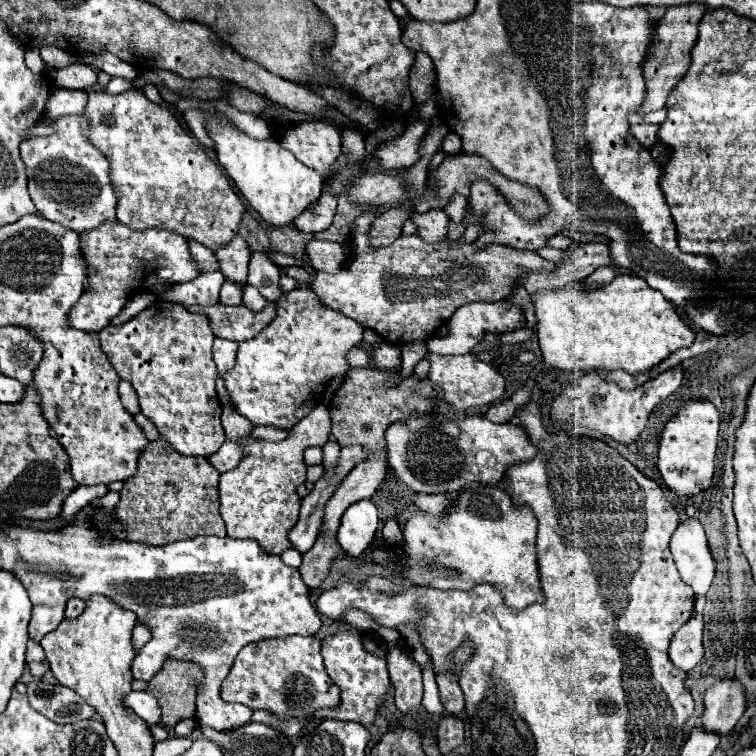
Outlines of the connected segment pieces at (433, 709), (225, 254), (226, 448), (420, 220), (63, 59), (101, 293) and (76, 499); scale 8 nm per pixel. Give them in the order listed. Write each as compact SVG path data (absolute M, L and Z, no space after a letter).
M428 661L424 667L422 667L422 675L424 675L424 699L422 699L422 705L428 713L432 715L442 715L444 713L444 707L440 703L440 697L438 697L438 685L434 681L434 669L432 669L432 661Z
M234 237L228 245L222 247L222 251L216 251L214 255L220 263L220 271L226 281L246 285L250 251L248 251L248 245L244 243L244 239Z
M226 441L212 457L208 457L210 465L212 465L214 469L218 469L220 473L226 473L226 471L230 471L232 467L236 467L240 459L242 459L242 447L238 447L238 445L232 443L232 441Z
M434 209L428 213L412 213L410 221L416 225L416 235L422 237L426 243L444 241L448 235L448 221L450 217L442 209Z
M42 47L40 49L42 53L42 59L46 65L54 67L54 69L60 69L60 67L66 67L66 65L72 65L72 63L78 63L78 57L72 57L70 53L58 49L58 47Z
M106 221L92 231L84 231L80 235L80 247L82 247L82 251L86 251L88 279L84 283L84 293L80 295L76 305L72 305L72 311L68 311L68 325L88 331L88 333L98 333L100 329L110 325L110 319L116 317L120 313L120 309L138 293L138 287L152 289L156 283L160 283L154 279L164 279L164 283L168 283L168 285L178 285L178 283L192 281L200 275L200 269L194 263L194 257L190 255L188 241L184 237L180 237L178 233L166 231L166 229L136 231L136 229L122 225L120 221Z
M92 485L92 487L76 487L64 501L64 507L62 507L62 517L66 521L72 519L74 513L78 513L80 509L84 509L92 499L98 499L102 495L108 493L108 487L106 485Z

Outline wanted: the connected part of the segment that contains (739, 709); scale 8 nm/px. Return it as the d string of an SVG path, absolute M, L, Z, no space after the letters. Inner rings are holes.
M722 679L712 685L704 695L704 715L702 725L708 731L726 735L738 723L746 711L744 685L738 679Z

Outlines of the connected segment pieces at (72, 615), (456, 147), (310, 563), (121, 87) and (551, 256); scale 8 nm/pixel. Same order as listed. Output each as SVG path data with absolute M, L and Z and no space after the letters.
M72 597L72 599L68 601L68 605L66 605L66 617L68 617L68 619L76 619L76 617L84 611L84 607L86 607L84 601Z
M450 131L450 133L444 137L444 141L442 141L442 149L444 149L448 155L454 155L456 151L462 151L462 139L460 139L454 131Z
M362 341L359 346L369 352L369 361L366 367L356 367L356 369L348 369L344 375L344 383L342 387L336 391L332 405L330 405L330 419L332 419L332 435L336 437L336 441L342 447L350 447L350 445L360 445L368 451L368 457L346 476L346 479L340 483L340 487L336 489L336 493L330 497L330 501L326 503L324 509L324 523L322 523L322 531L314 543L314 547L302 555L302 581L308 585L310 591L320 589L322 581L328 575L328 569L332 565L332 561L336 557L342 557L344 551L340 549L338 541L336 541L336 533L338 533L338 525L340 525L340 517L342 513L360 499L370 499L380 481L386 477L386 467L388 467L388 459L386 459L386 429L388 425L394 423L404 423L408 421L412 415L430 415L434 409L434 397L440 393L438 387L434 387L430 383L430 379L418 379L416 375L410 377L400 377L398 371L382 371L374 365L373 350L371 345Z
M112 77L110 83L104 87L104 91L110 93L110 95L124 93L124 91L128 91L128 89L132 89L132 83L130 83L128 79L120 79L120 77Z
M546 246L538 251L536 251L539 255L541 255L542 258L553 261L553 262L559 262L562 259L565 258L565 253L561 249L555 249L549 246Z

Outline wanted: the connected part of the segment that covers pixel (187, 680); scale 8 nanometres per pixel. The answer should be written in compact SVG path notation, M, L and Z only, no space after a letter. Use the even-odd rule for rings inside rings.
M170 659L164 669L150 681L150 695L156 695L162 707L162 723L176 725L192 717L196 709L196 685L202 681L202 671L194 663Z

